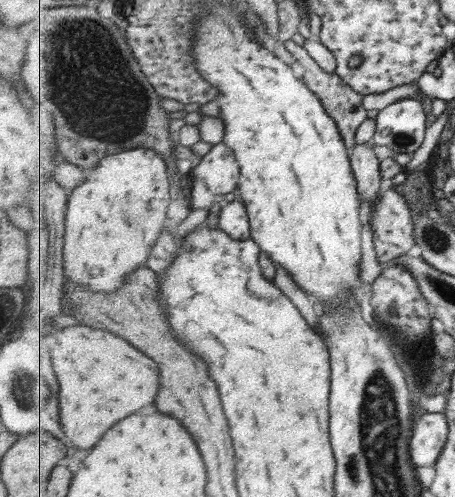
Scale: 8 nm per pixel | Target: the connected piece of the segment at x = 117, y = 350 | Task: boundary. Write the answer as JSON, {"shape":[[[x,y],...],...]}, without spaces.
{"shape":[[[106,326],[87,327],[67,327],[61,333],[53,333],[47,339],[47,333],[40,336],[51,345],[51,355],[53,355],[54,369],[59,377],[60,387],[63,383],[75,381],[81,385],[65,385],[65,397],[60,402],[61,424],[63,424],[65,434],[69,437],[70,445],[76,446],[82,452],[90,451],[93,445],[103,437],[107,429],[111,429],[117,421],[135,415],[145,409],[145,405],[153,405],[153,401],[158,399],[161,387],[161,371],[157,363],[146,353],[141,353],[140,348],[135,349],[131,343],[127,343],[123,337],[113,335],[113,331],[107,331]]]}

